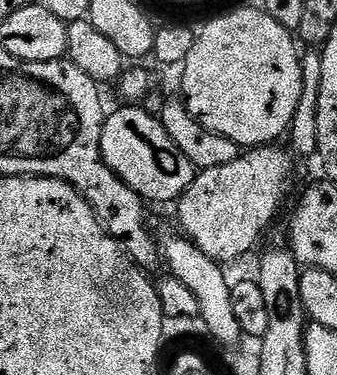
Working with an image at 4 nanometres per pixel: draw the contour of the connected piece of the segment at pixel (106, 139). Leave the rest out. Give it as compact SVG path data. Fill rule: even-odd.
M143 107L123 108L127 109L119 109L116 113L108 112L103 122L103 130L101 131L101 155L105 159L105 163L133 191L137 191L137 195L141 195L144 202L178 202L183 192L195 181L197 172L195 165L189 163L189 159L185 159L185 155L181 155L181 147L177 147L177 143L173 143L173 139L169 139L162 120L156 114L154 117L153 114L146 113Z

